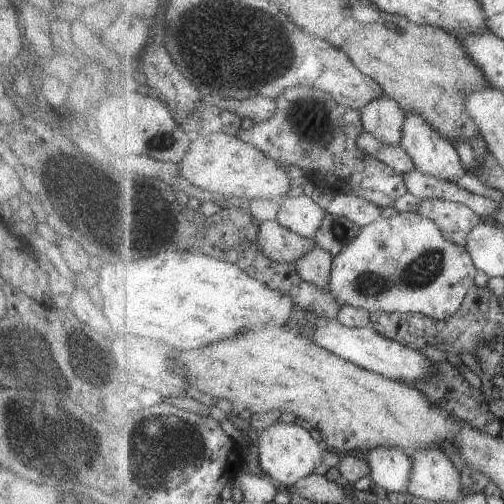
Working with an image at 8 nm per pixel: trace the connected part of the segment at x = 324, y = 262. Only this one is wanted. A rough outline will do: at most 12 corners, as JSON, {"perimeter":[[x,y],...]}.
{"perimeter":[[315,242],[295,266],[305,281],[331,291],[334,257]]}

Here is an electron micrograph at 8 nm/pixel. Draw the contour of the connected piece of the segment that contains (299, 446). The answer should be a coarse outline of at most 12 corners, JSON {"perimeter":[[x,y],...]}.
{"perimeter":[[299,424],[258,432],[263,475],[282,488],[321,465],[323,448]]}

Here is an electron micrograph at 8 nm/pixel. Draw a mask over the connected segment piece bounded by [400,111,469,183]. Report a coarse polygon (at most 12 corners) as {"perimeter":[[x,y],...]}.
{"perimeter":[[406,112],[400,144],[415,168],[453,183],[469,174],[454,142]]}

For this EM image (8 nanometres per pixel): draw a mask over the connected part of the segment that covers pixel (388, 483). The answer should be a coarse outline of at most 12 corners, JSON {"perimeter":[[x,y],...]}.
{"perimeter":[[398,447],[364,452],[372,488],[408,493],[413,460]]}

